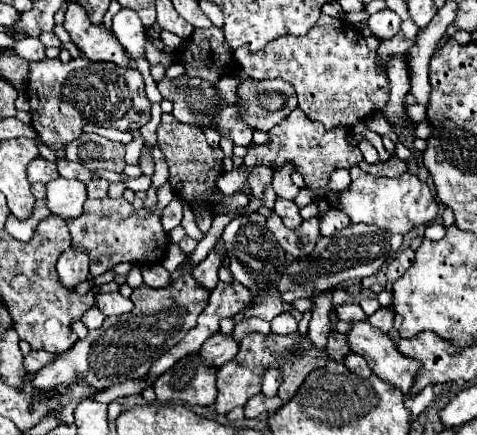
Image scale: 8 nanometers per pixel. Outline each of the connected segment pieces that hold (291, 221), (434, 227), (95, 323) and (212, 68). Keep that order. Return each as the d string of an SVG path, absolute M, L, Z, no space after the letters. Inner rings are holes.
M278 197L274 211L282 217L282 221L284 221L284 225L286 225L288 229L298 229L298 227L300 227L302 217L300 217L298 207L296 207L294 201L286 201L286 199L280 199L280 197Z
M432 223L432 225L426 227L424 237L430 239L430 241L438 241L438 239L444 237L444 233L446 233L446 227L444 227L444 225L440 225L440 223Z
M92 309L92 311L88 311L86 315L82 315L82 323L88 327L88 329L98 329L100 325L102 325L102 321L104 321L104 315L100 313L100 309Z
M220 27L196 29L184 47L176 49L176 63L186 67L186 77L198 77L212 85L236 67L234 49L224 41Z

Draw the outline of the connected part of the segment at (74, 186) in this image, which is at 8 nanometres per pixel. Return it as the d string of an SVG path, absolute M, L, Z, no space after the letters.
M58 177L46 185L48 189L48 207L54 215L62 219L72 219L82 213L82 205L88 199L86 185L78 179Z

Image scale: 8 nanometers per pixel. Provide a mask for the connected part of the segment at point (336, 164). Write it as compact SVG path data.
M300 107L290 113L278 127L268 131L270 143L268 145L250 145L244 157L246 165L270 165L274 169L284 167L288 161L296 165L296 171L302 173L306 187L322 189L334 169L350 169L362 161L362 153L358 147L348 145L348 129L324 129L322 123L310 121Z

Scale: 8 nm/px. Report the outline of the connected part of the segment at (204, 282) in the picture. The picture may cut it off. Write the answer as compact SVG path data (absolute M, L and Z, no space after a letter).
M220 239L216 243L216 247L210 251L210 255L200 265L194 267L192 277L200 287L204 287L208 291L212 291L216 287L216 283L218 283L218 267L222 265L222 253L224 253L224 247L222 247L222 239Z

